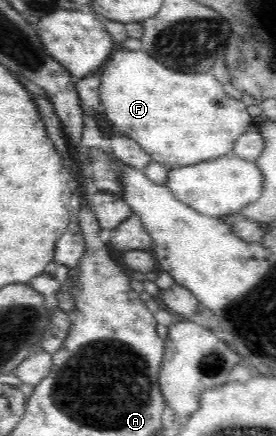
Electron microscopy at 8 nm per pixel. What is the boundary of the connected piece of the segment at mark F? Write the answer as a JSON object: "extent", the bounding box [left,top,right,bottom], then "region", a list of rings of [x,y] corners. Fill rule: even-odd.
{"extent":[99,48,255,169],"region":[[[121,48],[106,60],[99,70],[100,106],[104,118],[112,124],[114,132],[125,134],[135,140],[154,162],[160,162],[170,169],[181,166],[192,166],[198,162],[206,162],[212,158],[220,158],[232,153],[234,142],[248,128],[255,125],[255,120],[246,111],[247,106],[232,90],[225,88],[212,74],[180,74],[162,64],[158,64],[152,56],[142,49],[132,51]]]}

